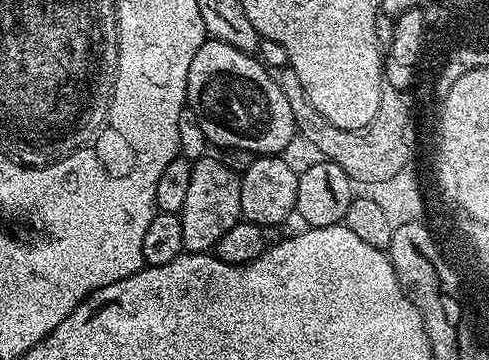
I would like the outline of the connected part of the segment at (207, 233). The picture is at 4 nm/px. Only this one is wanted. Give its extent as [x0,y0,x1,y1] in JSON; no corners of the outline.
[178,156,241,254]

